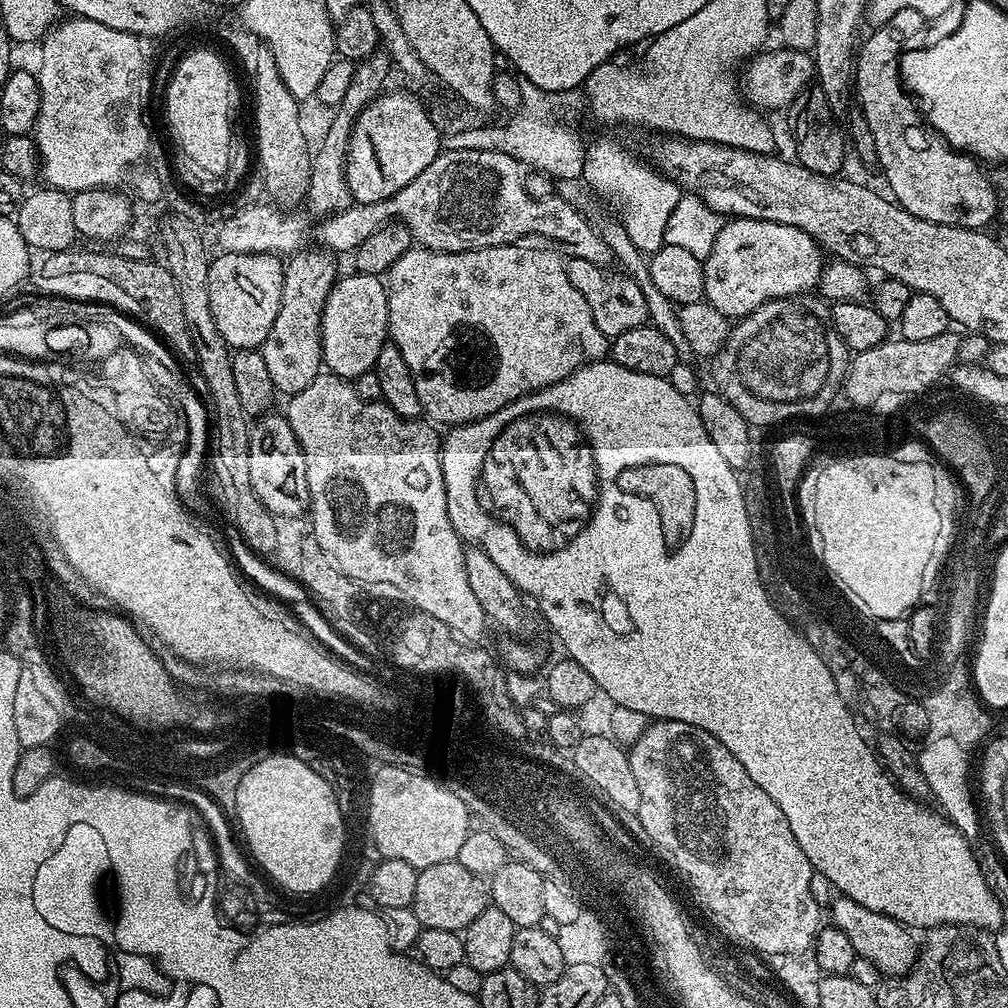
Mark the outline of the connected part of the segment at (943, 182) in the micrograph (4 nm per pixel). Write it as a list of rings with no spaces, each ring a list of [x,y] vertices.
[[[902,10],[872,30],[876,32],[869,34],[864,45],[859,45],[855,57],[854,96],[857,101],[860,99],[860,108],[864,111],[861,112],[862,118],[870,126],[870,134],[874,134],[878,168],[884,171],[884,176],[888,179],[887,191],[891,199],[914,214],[914,218],[955,228],[984,230],[996,216],[997,189],[993,188],[991,179],[985,173],[984,176],[980,173],[981,165],[973,157],[953,148],[935,128],[922,122],[921,109],[914,103],[900,78],[900,58],[906,48],[904,36],[914,35],[920,24],[922,20],[918,10]]]

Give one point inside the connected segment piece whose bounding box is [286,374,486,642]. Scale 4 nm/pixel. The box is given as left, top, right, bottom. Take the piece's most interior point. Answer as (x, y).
(376, 482)

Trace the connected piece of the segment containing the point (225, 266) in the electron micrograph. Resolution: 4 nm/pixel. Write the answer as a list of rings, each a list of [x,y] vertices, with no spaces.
[[[220,252],[217,257],[208,266],[208,293],[218,334],[222,334],[229,349],[259,349],[278,317],[285,265],[281,257],[267,252]]]

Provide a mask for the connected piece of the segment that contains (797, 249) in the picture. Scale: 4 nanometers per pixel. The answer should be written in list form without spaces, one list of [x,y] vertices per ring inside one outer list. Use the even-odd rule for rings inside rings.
[[[732,218],[721,227],[714,242],[714,250],[704,261],[704,300],[714,310],[729,318],[749,316],[758,306],[787,296],[803,296],[811,293],[820,283],[820,275],[826,265],[826,256],[810,234],[798,230],[798,226],[786,226],[765,220]]]

